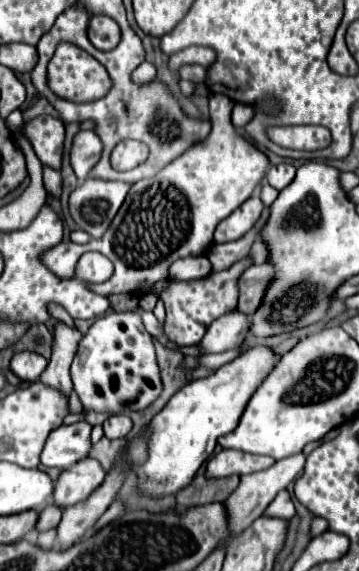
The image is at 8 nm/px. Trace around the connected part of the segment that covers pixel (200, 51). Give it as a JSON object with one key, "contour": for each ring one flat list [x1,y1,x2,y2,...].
{"contour":[[190,46,184,48,176,54,170,56,170,68,178,70,182,64,200,64,200,66,210,66,216,60,216,52,206,46]]}

